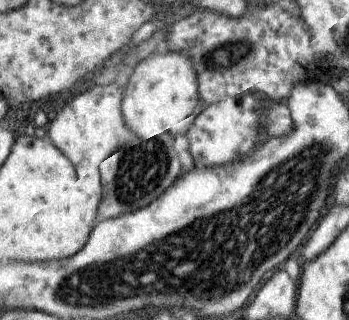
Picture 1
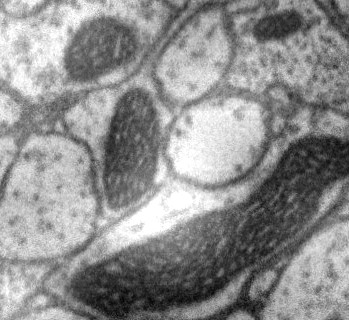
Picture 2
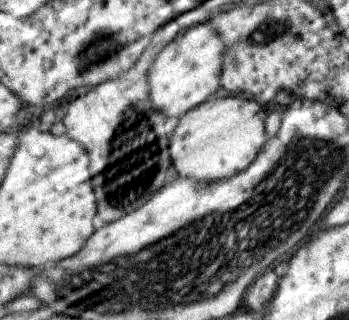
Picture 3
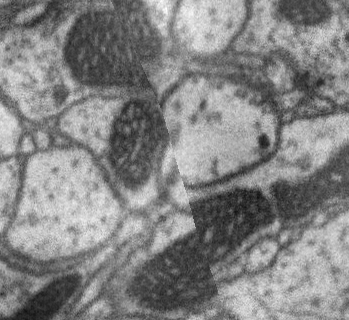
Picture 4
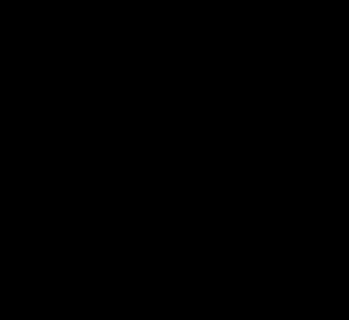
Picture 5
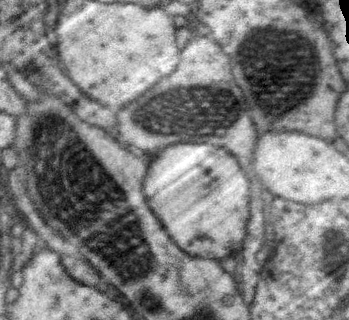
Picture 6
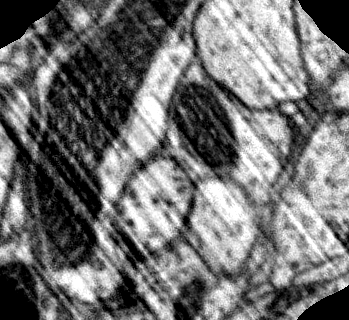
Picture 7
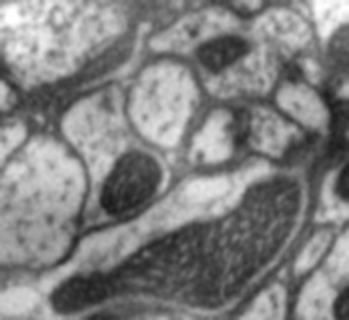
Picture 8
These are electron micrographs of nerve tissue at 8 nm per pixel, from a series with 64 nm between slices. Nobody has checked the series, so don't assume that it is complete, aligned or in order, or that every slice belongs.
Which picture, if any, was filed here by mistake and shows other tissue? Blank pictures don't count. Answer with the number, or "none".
none

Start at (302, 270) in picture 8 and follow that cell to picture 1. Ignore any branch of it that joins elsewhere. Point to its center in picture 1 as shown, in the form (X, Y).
(340, 216)

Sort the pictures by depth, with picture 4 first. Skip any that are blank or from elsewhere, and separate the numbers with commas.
4, 6, 2, 3, 7, 1, 8

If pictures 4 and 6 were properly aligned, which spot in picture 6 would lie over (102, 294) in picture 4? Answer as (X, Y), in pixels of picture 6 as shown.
(40, 110)

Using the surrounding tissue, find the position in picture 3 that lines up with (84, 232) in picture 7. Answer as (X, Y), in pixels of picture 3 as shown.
(290, 161)

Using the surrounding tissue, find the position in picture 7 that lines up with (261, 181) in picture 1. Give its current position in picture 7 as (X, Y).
(97, 187)

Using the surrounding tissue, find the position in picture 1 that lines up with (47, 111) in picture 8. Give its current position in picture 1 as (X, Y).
(37, 118)

